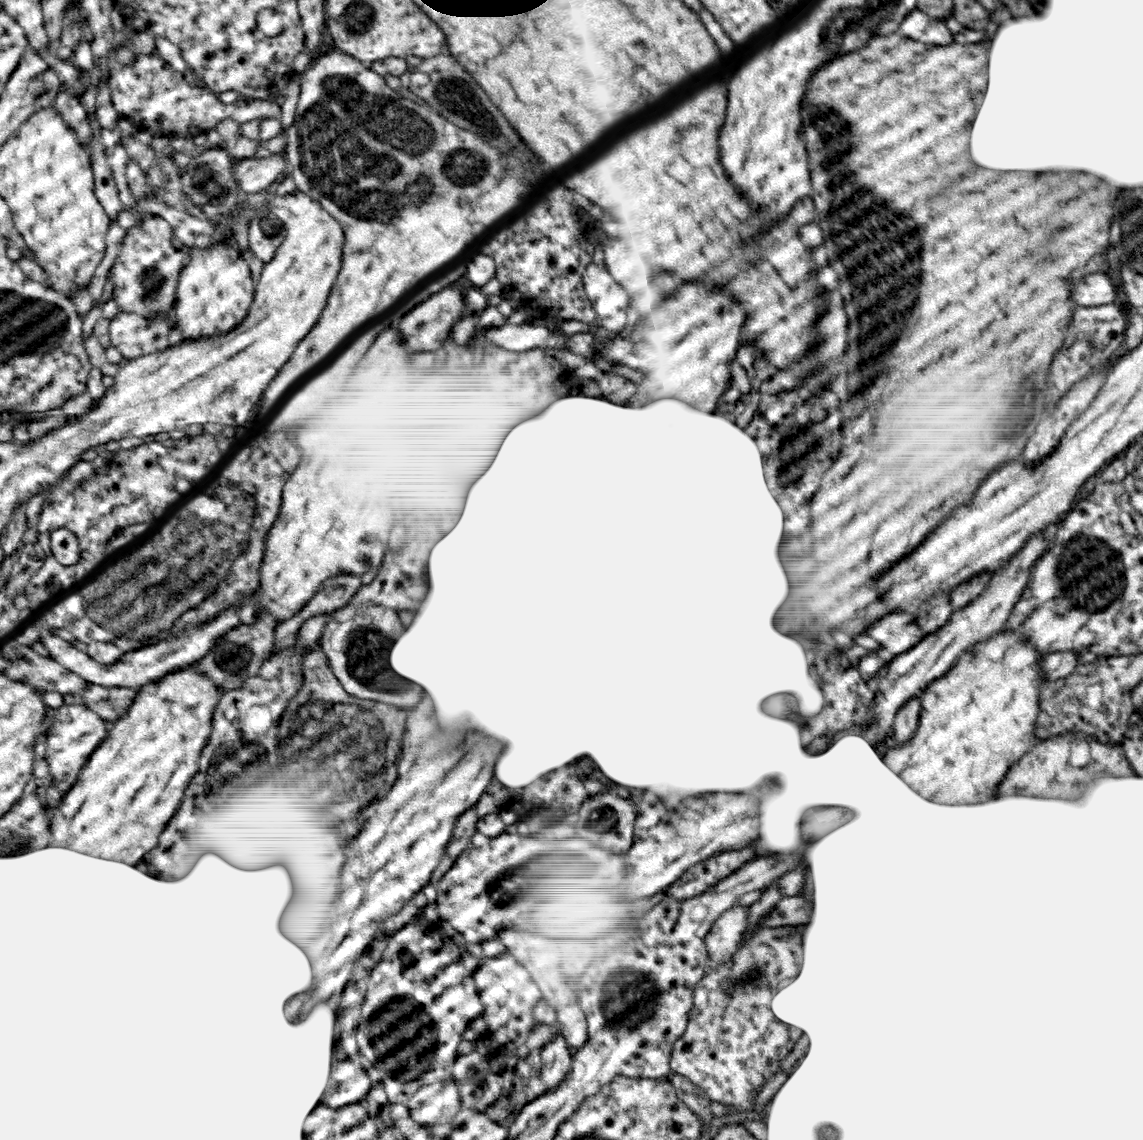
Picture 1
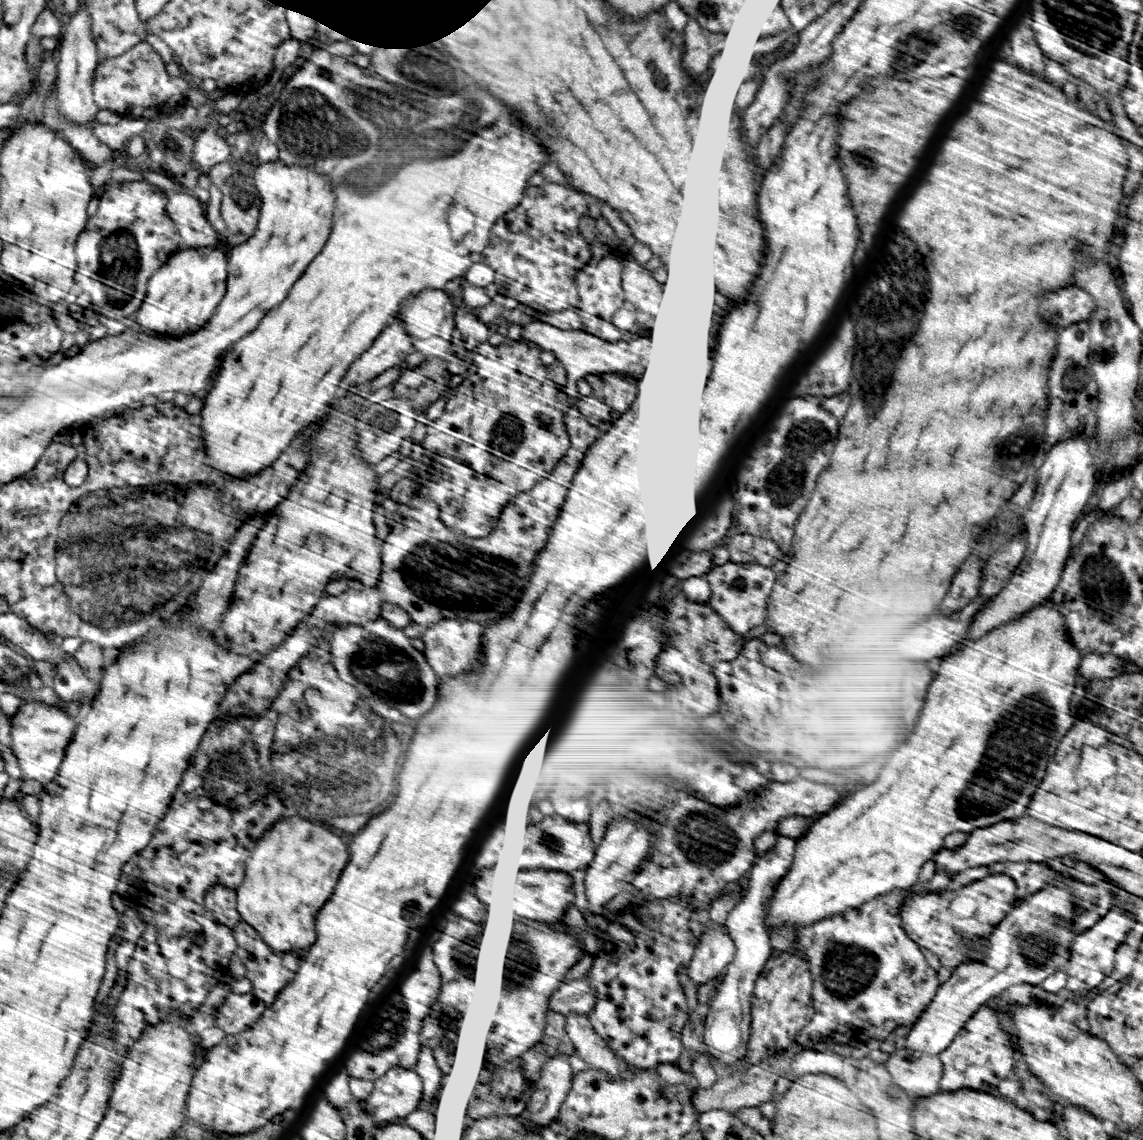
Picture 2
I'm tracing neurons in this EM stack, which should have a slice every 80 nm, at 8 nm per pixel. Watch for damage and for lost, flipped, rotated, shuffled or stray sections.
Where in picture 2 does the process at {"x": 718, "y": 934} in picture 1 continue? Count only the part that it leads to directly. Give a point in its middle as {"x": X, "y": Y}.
{"x": 715, "y": 950}

